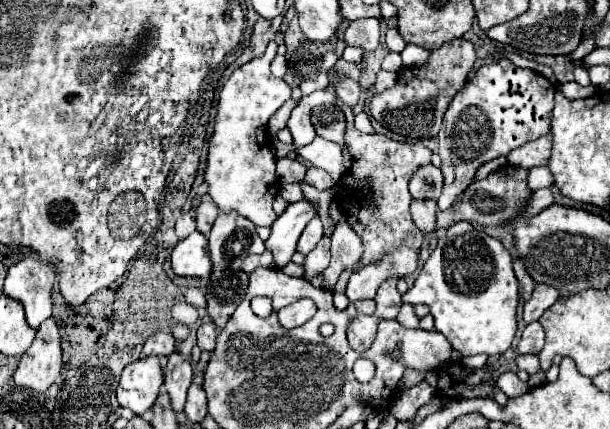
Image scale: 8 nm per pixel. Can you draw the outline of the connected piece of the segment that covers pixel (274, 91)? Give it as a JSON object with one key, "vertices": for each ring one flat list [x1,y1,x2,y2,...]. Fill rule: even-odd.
{"vertices":[[269,42,263,56,253,58,251,62,239,66,231,74,231,78,225,82,225,86,221,88,217,122,213,128,213,138,209,142,209,156,207,156,207,168,205,168,205,182,209,184,209,194,211,194,213,202,219,206,219,210,221,212,235,210,241,216,249,218,255,226,271,226,277,218,277,214,271,208,271,202,279,192,279,182,277,182,277,174,275,174,277,160,271,150,267,122,291,98,291,86,285,84,281,78,275,78,269,70,269,64,275,54,277,54,277,44]]}

